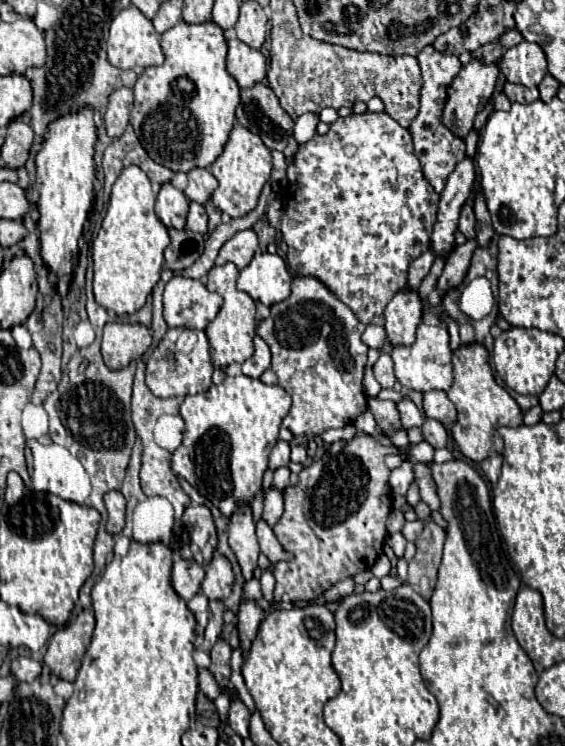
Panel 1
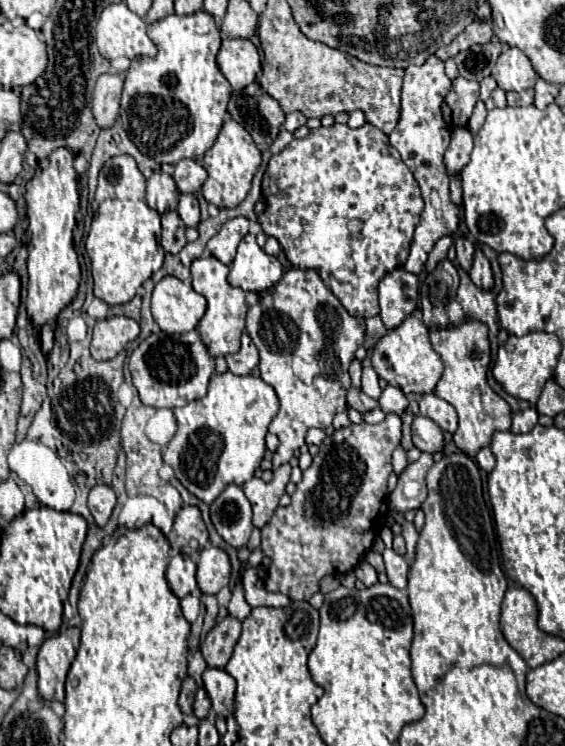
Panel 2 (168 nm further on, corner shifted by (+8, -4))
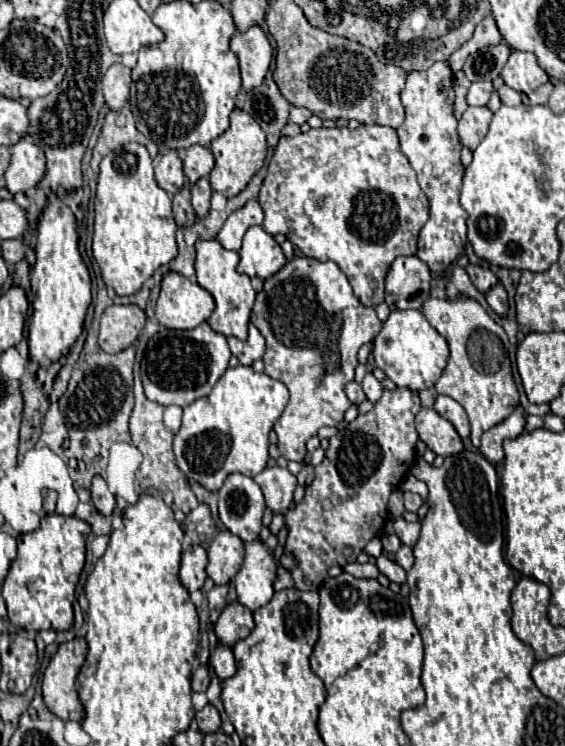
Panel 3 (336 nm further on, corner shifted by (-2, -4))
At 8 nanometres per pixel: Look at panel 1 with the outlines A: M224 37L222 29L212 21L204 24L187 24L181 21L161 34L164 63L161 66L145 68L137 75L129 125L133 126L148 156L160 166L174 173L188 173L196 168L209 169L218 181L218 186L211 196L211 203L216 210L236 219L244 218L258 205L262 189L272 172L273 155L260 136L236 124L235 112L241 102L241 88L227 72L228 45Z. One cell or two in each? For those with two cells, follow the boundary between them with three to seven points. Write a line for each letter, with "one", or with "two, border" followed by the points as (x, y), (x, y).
A: two, border (235, 123), (219, 156), (209, 168)

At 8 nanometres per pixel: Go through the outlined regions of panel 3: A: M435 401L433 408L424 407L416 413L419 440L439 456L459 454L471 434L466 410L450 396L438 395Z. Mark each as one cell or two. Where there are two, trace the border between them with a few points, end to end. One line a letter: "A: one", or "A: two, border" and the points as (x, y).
A: two, border (432, 409), (435, 409), (445, 417), (464, 441)

